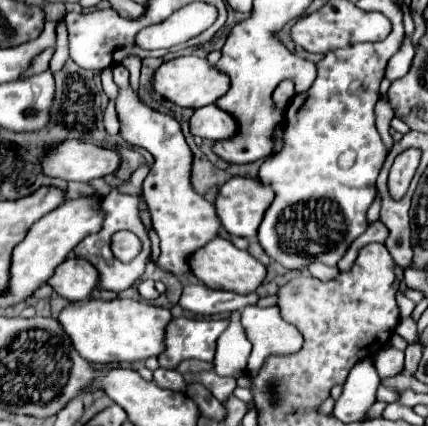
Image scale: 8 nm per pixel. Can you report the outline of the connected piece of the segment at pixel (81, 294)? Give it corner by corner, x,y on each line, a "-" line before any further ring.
68,258
56,266
54,276
48,284
70,302
84,302
88,300
90,292
98,284
98,270
84,258

